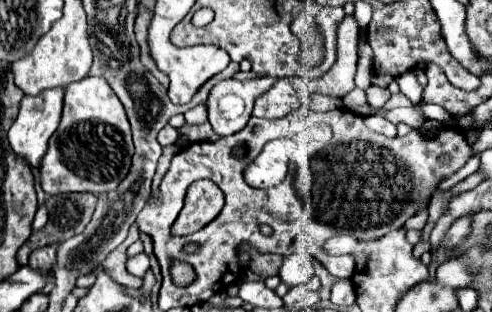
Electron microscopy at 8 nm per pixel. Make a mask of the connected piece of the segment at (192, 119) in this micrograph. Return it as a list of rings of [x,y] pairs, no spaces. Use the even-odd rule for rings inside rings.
[[[200,104],[199,107],[185,112],[185,121],[191,125],[199,125],[199,123],[207,122],[208,113],[206,104]]]

